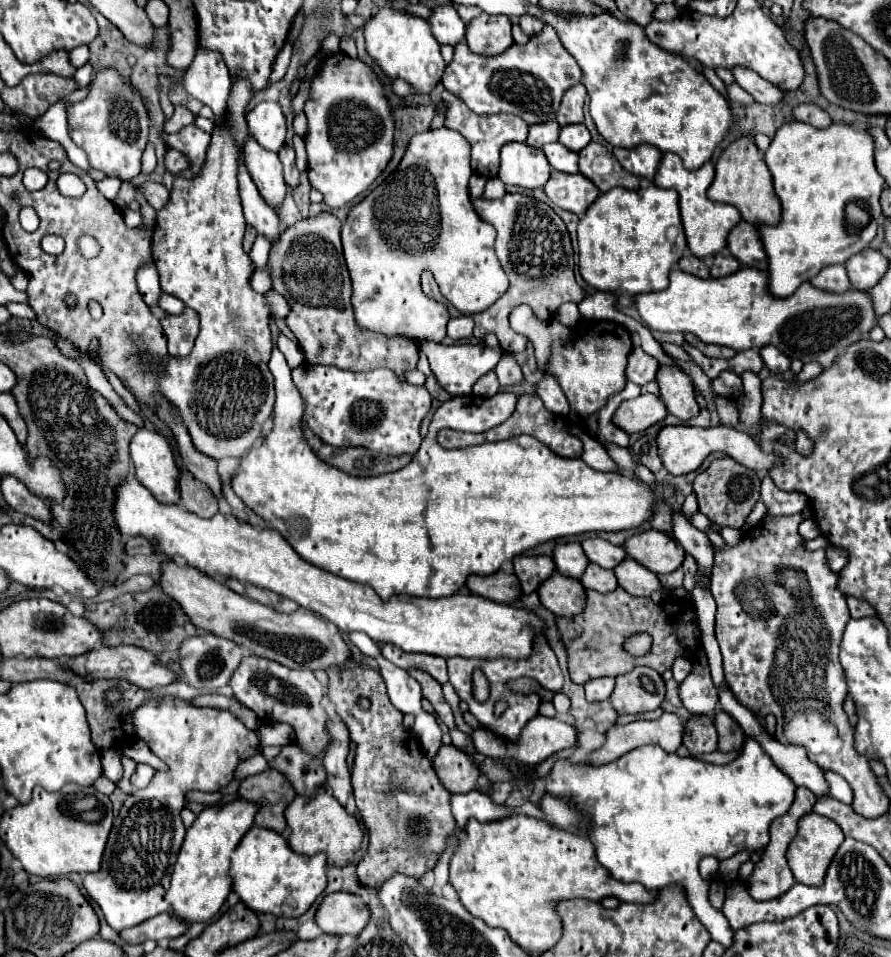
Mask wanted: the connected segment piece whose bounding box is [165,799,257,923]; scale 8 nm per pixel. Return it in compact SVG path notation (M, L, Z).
M231 801L205 807L195 823L187 829L187 839L183 841L177 863L173 867L171 887L165 893L165 901L171 905L171 915L185 923L205 923L209 921L231 893L229 863L231 853L239 845L241 837L251 829L255 817L255 805L245 801Z

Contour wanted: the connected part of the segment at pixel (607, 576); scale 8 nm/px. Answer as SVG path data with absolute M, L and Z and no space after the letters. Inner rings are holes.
M589 563L583 577L581 577L581 583L585 589L593 589L599 593L611 593L617 587L617 577L613 571L603 569L595 563Z

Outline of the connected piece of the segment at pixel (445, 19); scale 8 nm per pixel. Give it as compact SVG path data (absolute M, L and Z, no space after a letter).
M451 5L433 7L431 17L427 17L427 23L431 25L431 33L439 43L457 45L465 39L465 23L461 21L457 9Z

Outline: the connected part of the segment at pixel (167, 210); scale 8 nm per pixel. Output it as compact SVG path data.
M243 77L231 79L231 101L227 103L227 121L217 123L211 133L211 145L207 149L207 157L203 169L187 179L177 175L173 181L173 189L169 193L169 201L163 209L157 211L155 229L153 229L153 263L159 271L161 289L177 299L181 299L187 307L197 311L201 319L201 329L195 339L195 347L187 357L169 357L165 365L161 365L159 373L159 391L179 413L179 419L187 427L195 449L211 459L223 457L243 457L255 439L261 435L263 423L271 417L275 391L273 391L273 375L267 367L273 339L269 329L269 305L265 295L259 295L251 289L249 279L253 269L251 257L243 251L243 233L245 233L245 217L241 211L239 199L239 183L237 169L239 157L243 153L243 143L247 139L247 103L253 97L251 85L243 81Z

